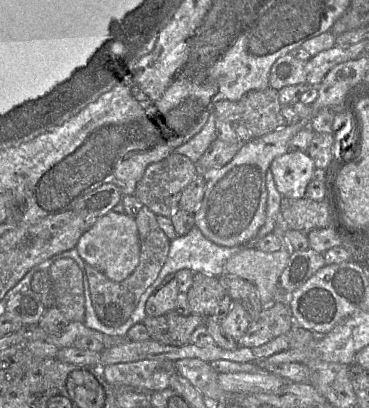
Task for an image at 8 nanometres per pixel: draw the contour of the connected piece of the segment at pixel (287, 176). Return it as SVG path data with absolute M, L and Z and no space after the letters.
M287 151L270 164L277 190L283 197L300 199L313 179L316 168L307 152Z

